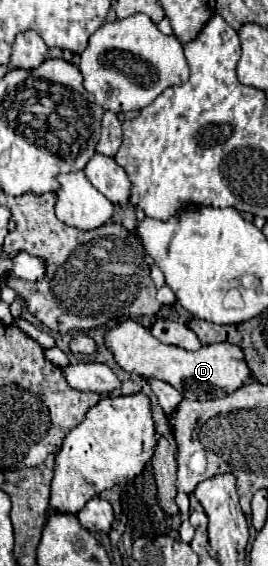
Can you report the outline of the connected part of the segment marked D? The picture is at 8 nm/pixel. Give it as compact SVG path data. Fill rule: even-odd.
M124 321L106 333L106 345L124 371L170 383L186 399L218 399L234 393L238 387L252 379L252 371L244 359L242 349L232 343L214 343L204 345L198 351L186 351L158 341L146 327L134 321Z

